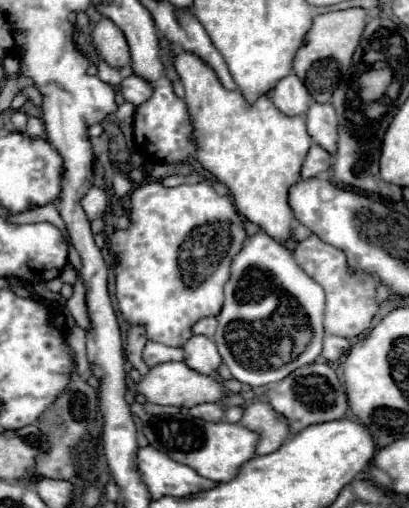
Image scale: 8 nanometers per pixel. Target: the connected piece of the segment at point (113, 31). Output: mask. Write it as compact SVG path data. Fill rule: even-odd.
M103 17L93 33L91 33L91 43L93 47L97 49L99 57L115 67L115 69L121 69L125 65L131 63L131 57L129 57L129 45L125 41L125 35L121 33L121 29L107 17Z

